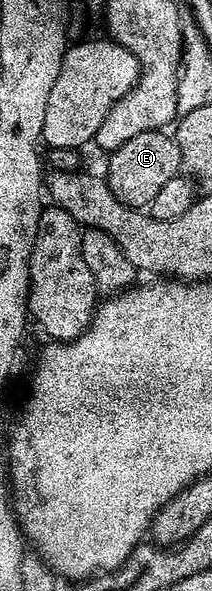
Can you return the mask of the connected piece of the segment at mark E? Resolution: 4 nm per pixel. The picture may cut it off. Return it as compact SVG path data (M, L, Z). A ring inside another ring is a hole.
M165 130L139 132L139 136L131 136L127 144L108 155L109 167L103 170L105 182L109 191L124 206L148 207L155 196L163 189L167 180L178 177L181 170L181 153L177 147L176 137L170 136Z

